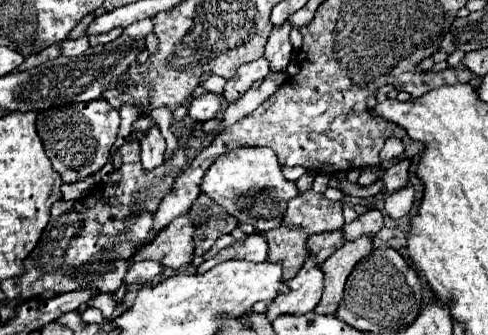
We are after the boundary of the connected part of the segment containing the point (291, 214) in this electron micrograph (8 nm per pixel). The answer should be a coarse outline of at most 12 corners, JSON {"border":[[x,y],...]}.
{"border":[[312,189],[296,195],[286,225],[308,235],[344,225],[342,203]]}

